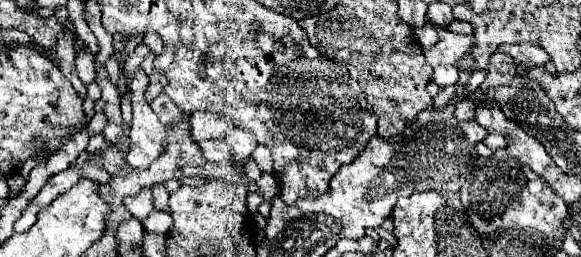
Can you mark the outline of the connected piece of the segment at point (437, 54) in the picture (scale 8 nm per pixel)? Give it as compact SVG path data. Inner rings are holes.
M439 25L433 27L439 35L439 41L423 51L433 68L442 63L461 63L465 61L465 57L469 57L469 49L473 49L473 35L457 35L447 27L445 29L441 29Z

